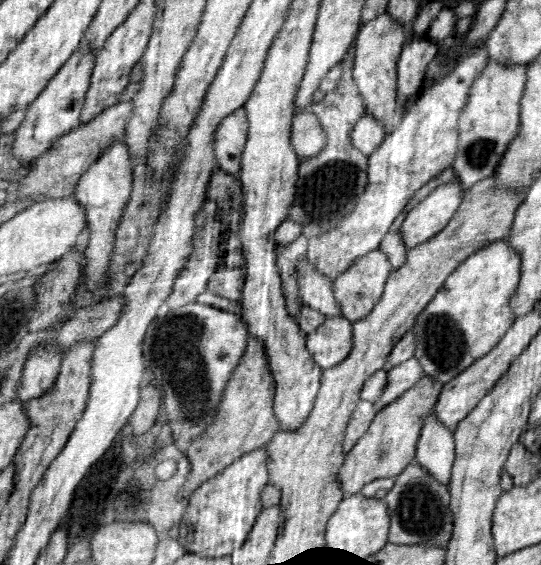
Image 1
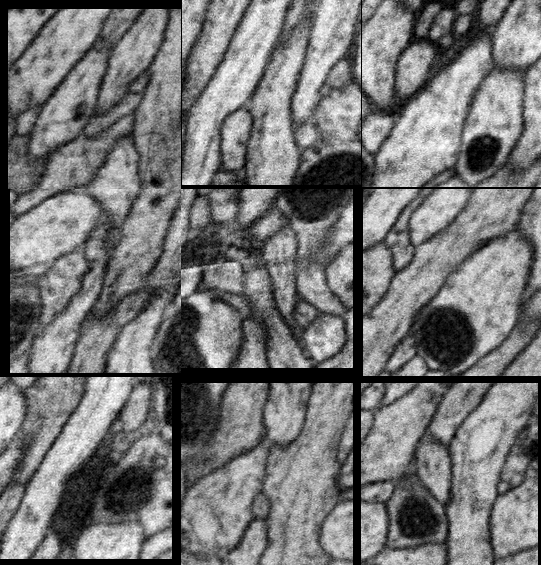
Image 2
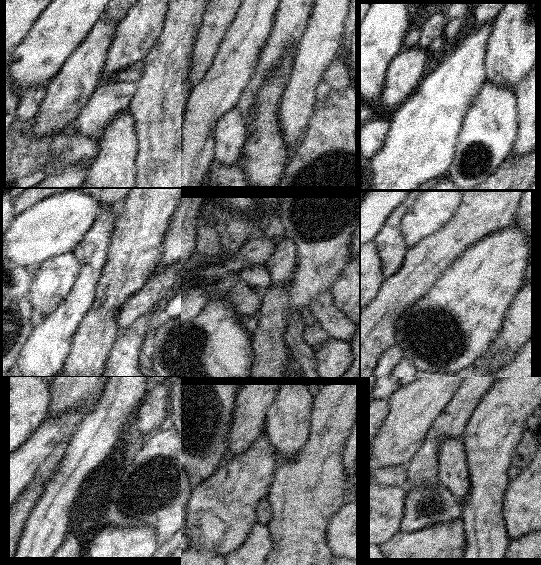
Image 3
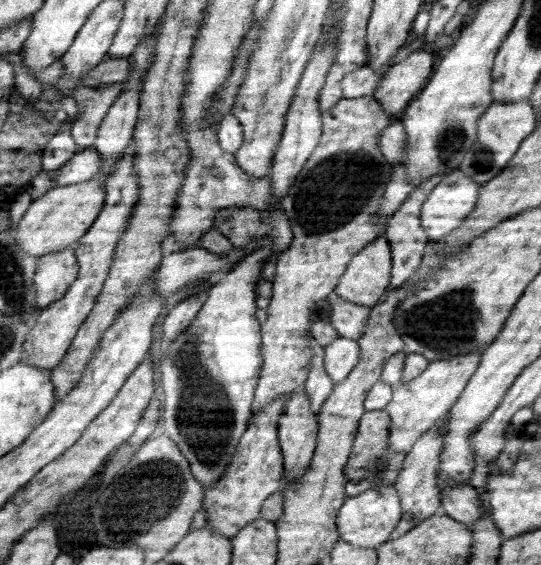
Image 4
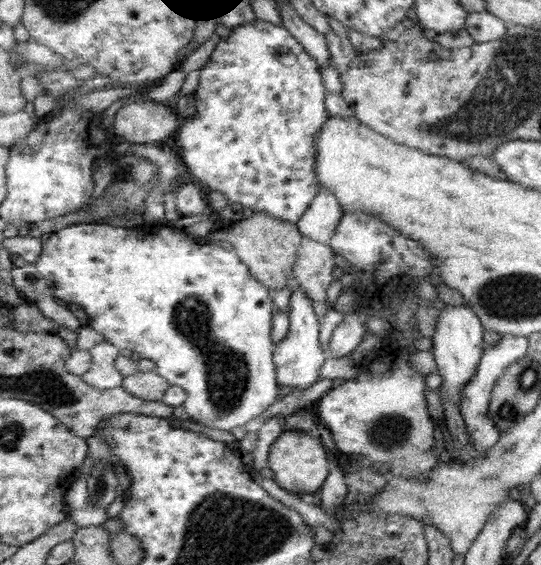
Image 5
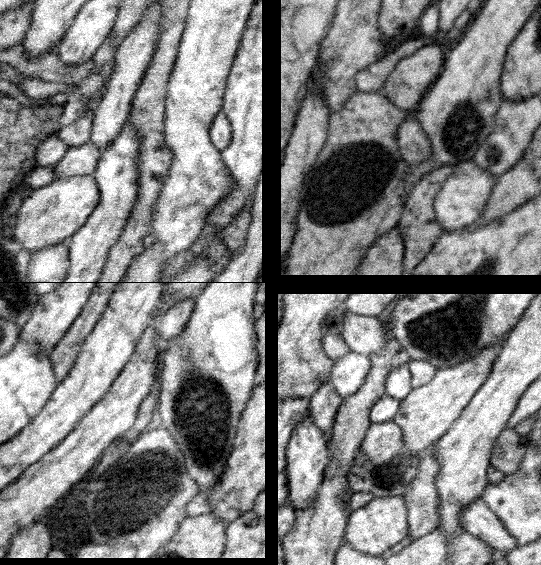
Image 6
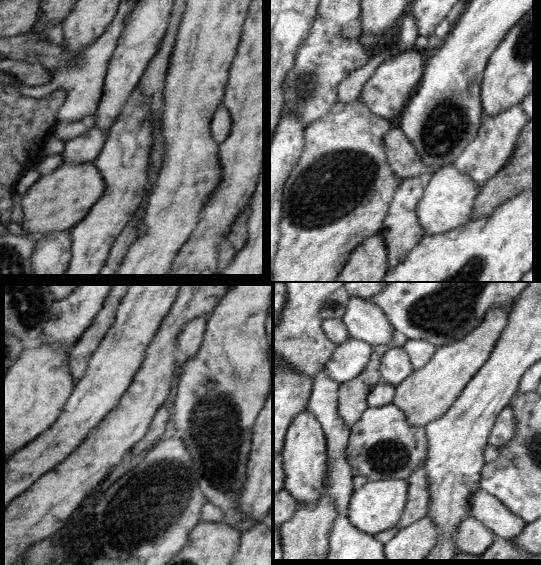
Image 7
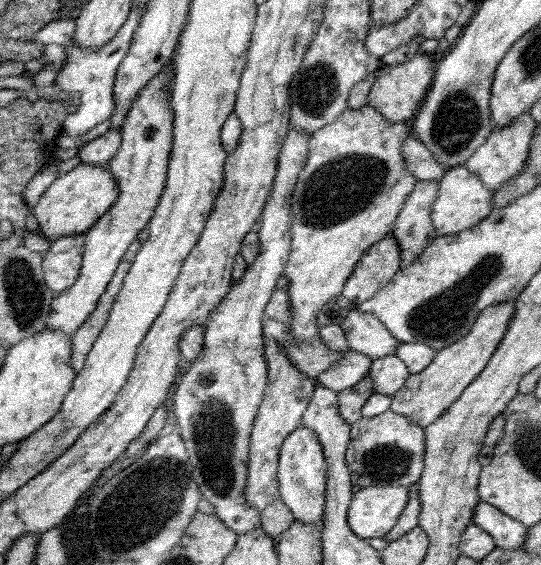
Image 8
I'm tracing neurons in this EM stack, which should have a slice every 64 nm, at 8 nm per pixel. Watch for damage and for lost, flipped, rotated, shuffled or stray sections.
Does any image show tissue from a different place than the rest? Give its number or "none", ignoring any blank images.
5

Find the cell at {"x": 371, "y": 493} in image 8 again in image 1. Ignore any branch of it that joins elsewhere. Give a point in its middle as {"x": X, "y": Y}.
{"x": 361, "y": 527}

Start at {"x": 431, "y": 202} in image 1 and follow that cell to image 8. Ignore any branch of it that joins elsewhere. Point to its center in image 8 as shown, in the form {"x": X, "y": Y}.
{"x": 464, "y": 201}

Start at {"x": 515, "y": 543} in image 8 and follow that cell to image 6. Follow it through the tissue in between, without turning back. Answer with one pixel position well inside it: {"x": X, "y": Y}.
{"x": 480, "y": 520}

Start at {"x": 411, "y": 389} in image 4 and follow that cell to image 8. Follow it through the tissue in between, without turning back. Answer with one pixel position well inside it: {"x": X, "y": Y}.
{"x": 428, "y": 396}

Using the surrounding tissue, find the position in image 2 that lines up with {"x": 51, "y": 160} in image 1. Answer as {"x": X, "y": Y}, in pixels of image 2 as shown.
{"x": 59, "y": 168}

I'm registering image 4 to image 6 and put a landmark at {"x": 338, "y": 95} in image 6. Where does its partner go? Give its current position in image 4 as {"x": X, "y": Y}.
{"x": 328, "y": 103}

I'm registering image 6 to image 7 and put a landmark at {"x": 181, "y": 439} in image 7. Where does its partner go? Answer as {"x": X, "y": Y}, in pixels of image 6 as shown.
{"x": 170, "y": 428}

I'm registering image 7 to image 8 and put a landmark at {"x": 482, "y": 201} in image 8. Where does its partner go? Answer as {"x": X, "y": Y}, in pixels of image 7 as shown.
{"x": 472, "y": 199}

